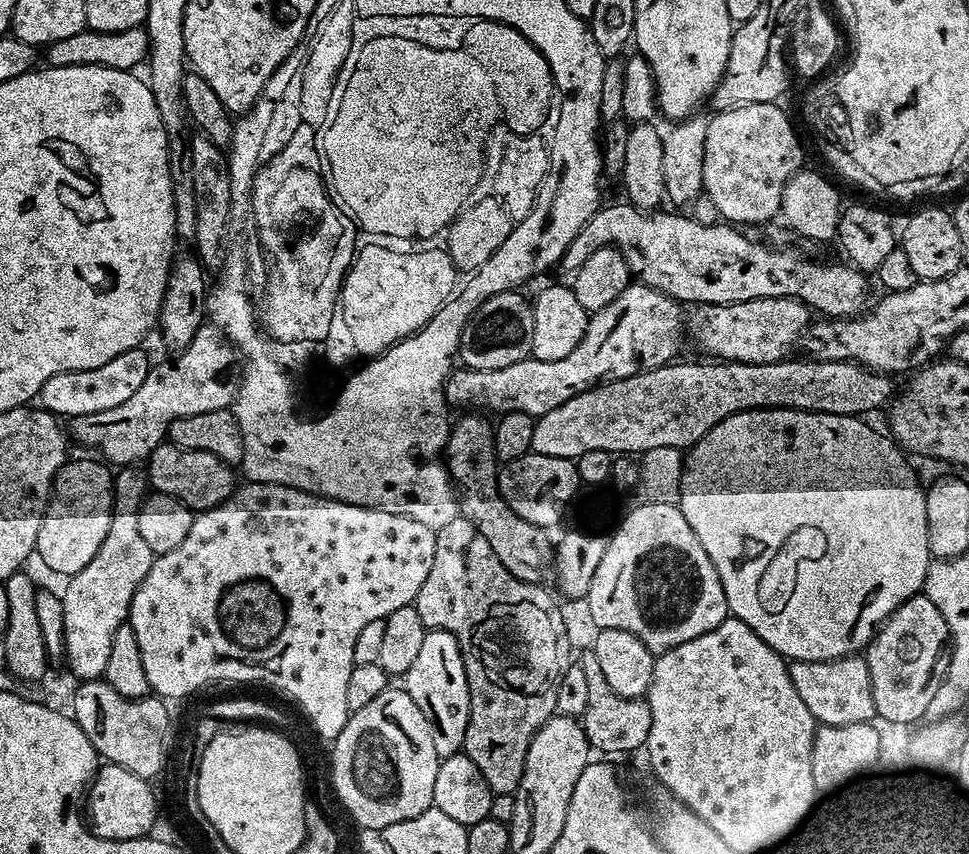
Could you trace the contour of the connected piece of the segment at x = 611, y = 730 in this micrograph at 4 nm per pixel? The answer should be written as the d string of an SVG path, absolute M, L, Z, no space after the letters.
M584 650L578 663L587 683L586 710L582 717L584 733L589 745L600 752L636 752L645 747L650 738L650 706L644 698L622 698L606 682L598 658L591 650Z

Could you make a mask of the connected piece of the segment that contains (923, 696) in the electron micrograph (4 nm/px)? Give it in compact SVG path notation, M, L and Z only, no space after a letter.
M923 594L903 600L887 620L876 629L866 649L866 659L870 670L870 686L874 690L876 714L887 721L914 722L928 715L927 707L937 693L938 684L946 670L948 657L946 645L949 643L946 619L938 612L930 598Z

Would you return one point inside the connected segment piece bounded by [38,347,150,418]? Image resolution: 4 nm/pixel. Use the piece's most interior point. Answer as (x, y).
(78, 392)

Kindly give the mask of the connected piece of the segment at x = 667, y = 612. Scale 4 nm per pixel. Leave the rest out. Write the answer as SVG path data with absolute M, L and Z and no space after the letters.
M643 502L637 505L625 514L616 533L608 536L606 554L602 554L602 562L598 562L594 578L590 578L586 605L588 616L597 629L630 630L630 634L637 636L653 654L659 654L714 630L714 626L727 620L730 613L718 570L714 570L710 554L702 550L698 534L690 530L690 522L686 522L679 506Z

